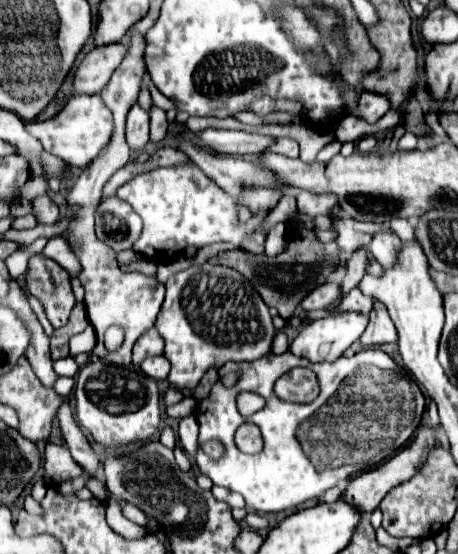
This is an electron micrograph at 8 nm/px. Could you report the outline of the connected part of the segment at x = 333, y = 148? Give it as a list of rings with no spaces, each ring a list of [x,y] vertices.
[[[332,140],[332,142],[328,142],[320,152],[318,152],[318,162],[328,162],[328,160],[332,160],[338,152],[340,152],[340,142],[338,140]]]

